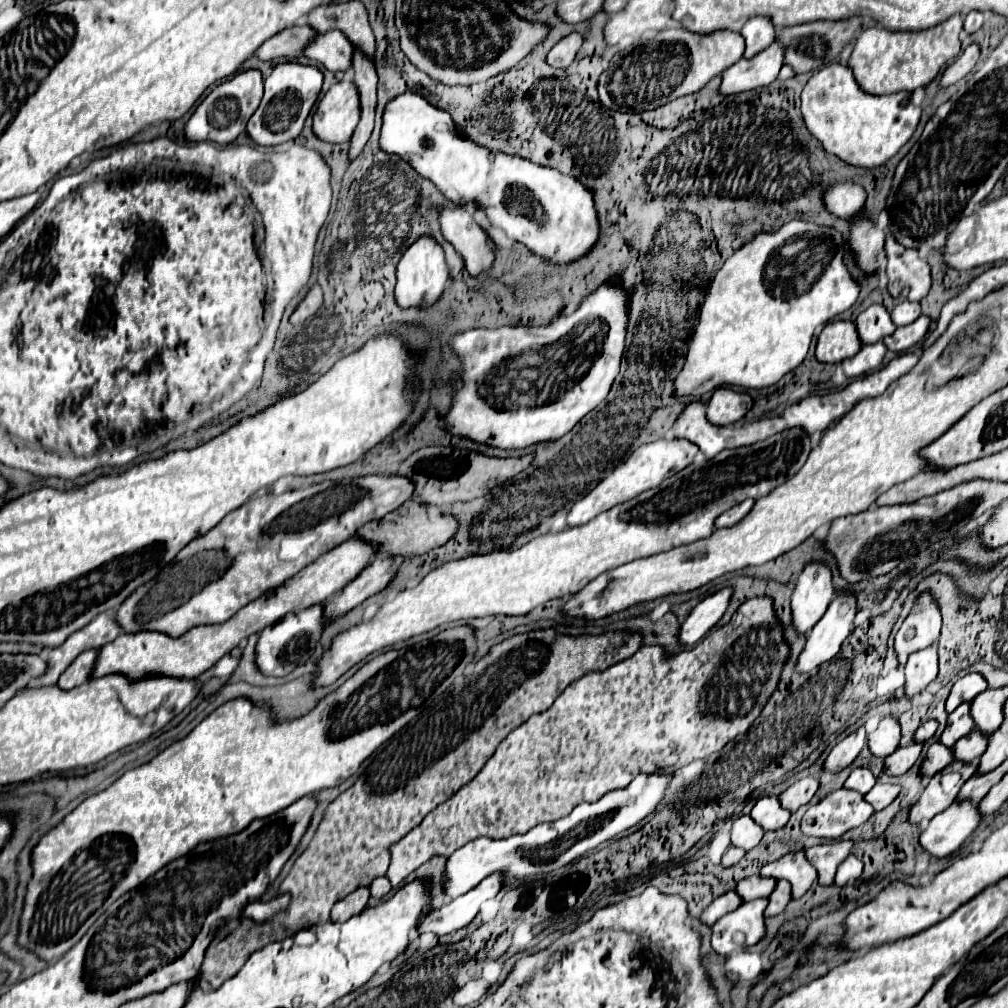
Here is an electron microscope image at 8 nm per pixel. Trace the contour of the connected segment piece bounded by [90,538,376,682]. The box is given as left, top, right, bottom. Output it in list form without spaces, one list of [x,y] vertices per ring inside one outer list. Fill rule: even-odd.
[[[350,538],[338,548],[326,552],[326,556],[320,556],[314,564],[310,564],[310,568],[304,568],[302,572],[298,572],[298,576],[292,576],[290,580],[286,580],[282,588],[274,588],[266,592],[266,596],[260,596],[258,600],[250,602],[246,608],[238,610],[230,620],[222,624],[196,626],[180,638],[170,638],[160,632],[120,634],[114,642],[100,648],[90,678],[120,672],[130,682],[138,682],[146,676],[160,676],[160,674],[178,678],[178,680],[196,680],[200,674],[210,670],[222,656],[234,650],[250,634],[262,632],[266,626],[276,624],[288,612],[306,610],[314,604],[324,604],[326,600],[330,600],[336,592],[340,592],[346,584],[350,584],[350,580],[354,580],[358,572],[362,572],[362,568],[368,564],[368,560],[374,554],[376,554],[374,544],[366,544],[364,540]]]

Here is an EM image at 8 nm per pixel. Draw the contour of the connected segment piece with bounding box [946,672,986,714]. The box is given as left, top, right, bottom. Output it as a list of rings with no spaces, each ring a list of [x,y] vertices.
[[[970,672],[966,676],[962,676],[950,690],[950,696],[946,700],[946,712],[954,712],[958,704],[962,704],[964,700],[974,700],[980,692],[986,690],[986,680],[982,674],[978,672]]]

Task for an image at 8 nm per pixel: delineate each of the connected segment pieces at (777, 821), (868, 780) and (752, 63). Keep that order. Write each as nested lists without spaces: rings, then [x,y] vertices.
[[[764,796],[756,802],[756,806],[752,808],[750,816],[754,820],[758,820],[758,824],[768,832],[768,830],[778,830],[786,826],[791,813],[784,808],[780,808],[778,796]]]
[[[856,768],[856,770],[852,770],[852,774],[848,776],[844,788],[856,790],[856,792],[862,792],[862,794],[868,794],[874,784],[876,784],[876,778],[874,778],[874,774],[872,774],[868,768]]]
[[[774,42],[768,48],[764,48],[762,52],[758,52],[758,56],[754,56],[750,60],[746,60],[746,58],[738,60],[734,66],[724,70],[720,92],[736,94],[736,92],[754,90],[754,88],[772,84],[784,64],[784,52],[786,52],[786,48],[782,48],[782,44],[778,44],[778,42]]]

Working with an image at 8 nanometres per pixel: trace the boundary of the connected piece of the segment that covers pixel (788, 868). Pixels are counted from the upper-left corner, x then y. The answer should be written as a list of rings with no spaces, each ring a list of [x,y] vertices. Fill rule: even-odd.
[[[798,850],[798,852],[788,852],[786,856],[762,866],[760,876],[788,880],[792,886],[792,890],[790,890],[792,898],[802,898],[810,890],[810,886],[814,884],[816,870],[806,860],[804,850]]]

